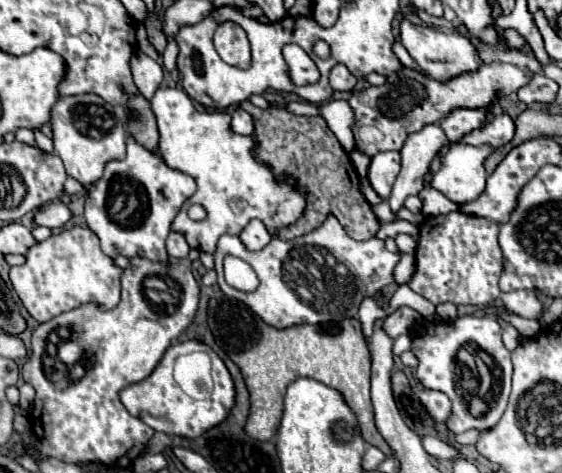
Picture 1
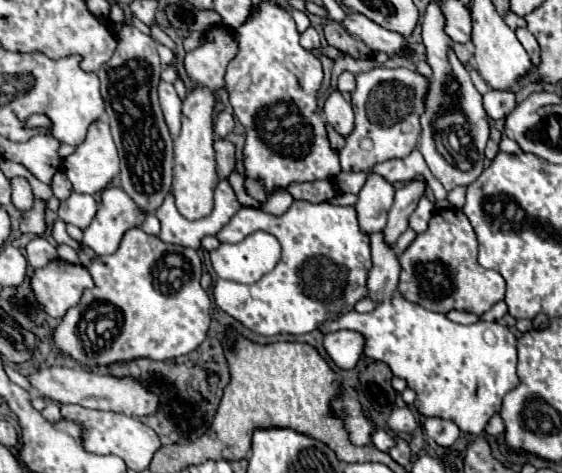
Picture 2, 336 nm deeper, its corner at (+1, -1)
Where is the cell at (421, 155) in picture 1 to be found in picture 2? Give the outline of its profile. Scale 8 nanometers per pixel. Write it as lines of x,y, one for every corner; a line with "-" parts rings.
382,232
372,234
370,242
372,242
372,268
368,274
366,288
368,288
368,298
380,304
396,294
400,264
396,252
384,244

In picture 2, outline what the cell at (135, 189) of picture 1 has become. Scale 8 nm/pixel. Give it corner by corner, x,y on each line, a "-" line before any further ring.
106,188
98,214
84,230
82,242
96,254
114,254
124,232
138,226
144,218
122,188

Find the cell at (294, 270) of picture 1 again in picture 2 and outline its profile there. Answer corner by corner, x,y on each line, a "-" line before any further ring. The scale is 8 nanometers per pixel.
298,202
290,206
290,210
282,216
272,216
266,214
260,208
248,208
242,206
230,222
218,232
220,242
240,242
240,238
252,234
252,232
268,232
282,242
282,258
276,264
272,272
268,272
262,280
254,282
252,286
238,284
238,282
228,282
228,280
218,280
214,286
214,300
218,294
218,308
232,316
234,320
242,322
246,328
250,328
256,334
262,336
274,336
274,334
306,334
316,330
324,320
336,318
338,314
350,312
354,304
366,296
366,278
370,272
370,238
360,230
356,210
352,206
330,206
326,202
320,204
310,204
310,202

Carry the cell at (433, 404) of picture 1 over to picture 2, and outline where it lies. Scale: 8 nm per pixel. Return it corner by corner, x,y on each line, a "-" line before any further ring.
394,408
388,418
388,428
392,434
410,434
416,430
416,418
410,408

